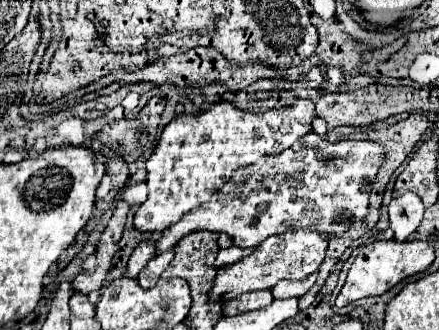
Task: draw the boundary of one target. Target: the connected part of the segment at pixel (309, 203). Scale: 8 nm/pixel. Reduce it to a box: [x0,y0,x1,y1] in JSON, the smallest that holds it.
[157,131,385,251]

